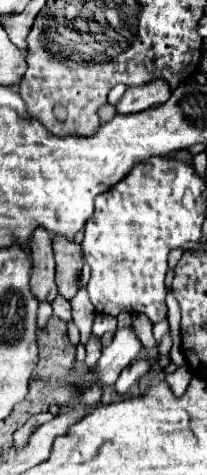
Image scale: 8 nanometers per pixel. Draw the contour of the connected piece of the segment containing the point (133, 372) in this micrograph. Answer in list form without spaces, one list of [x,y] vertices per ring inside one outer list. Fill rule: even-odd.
[[[145,361],[131,363],[127,369],[121,371],[121,375],[119,375],[117,383],[115,383],[115,391],[117,391],[117,393],[127,393],[129,387],[131,387],[133,383],[137,383],[147,371],[149,371],[149,363],[145,363]]]

